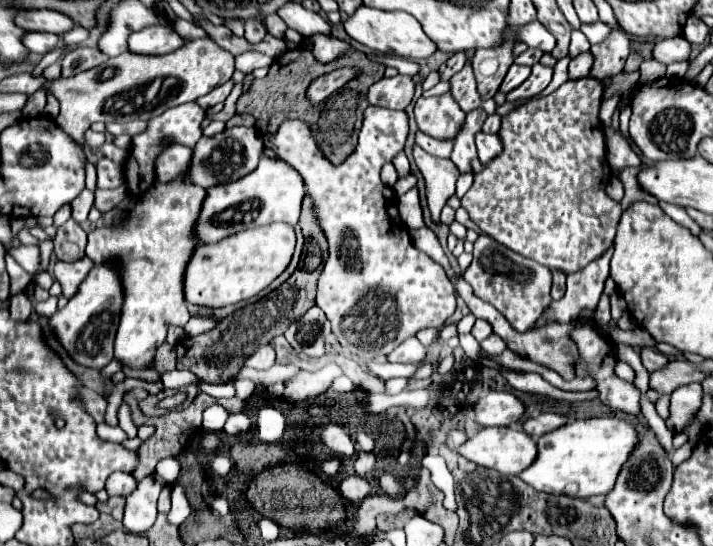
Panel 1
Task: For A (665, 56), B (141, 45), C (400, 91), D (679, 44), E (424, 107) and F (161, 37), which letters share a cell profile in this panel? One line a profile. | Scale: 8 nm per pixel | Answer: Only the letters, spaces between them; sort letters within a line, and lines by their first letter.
A D
B F
C
E

